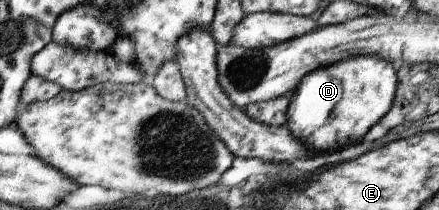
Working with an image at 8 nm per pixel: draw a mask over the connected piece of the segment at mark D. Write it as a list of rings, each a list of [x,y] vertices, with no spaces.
[[[358,56],[306,74],[292,94],[285,126],[316,155],[356,145],[396,101],[397,71],[379,56]]]

